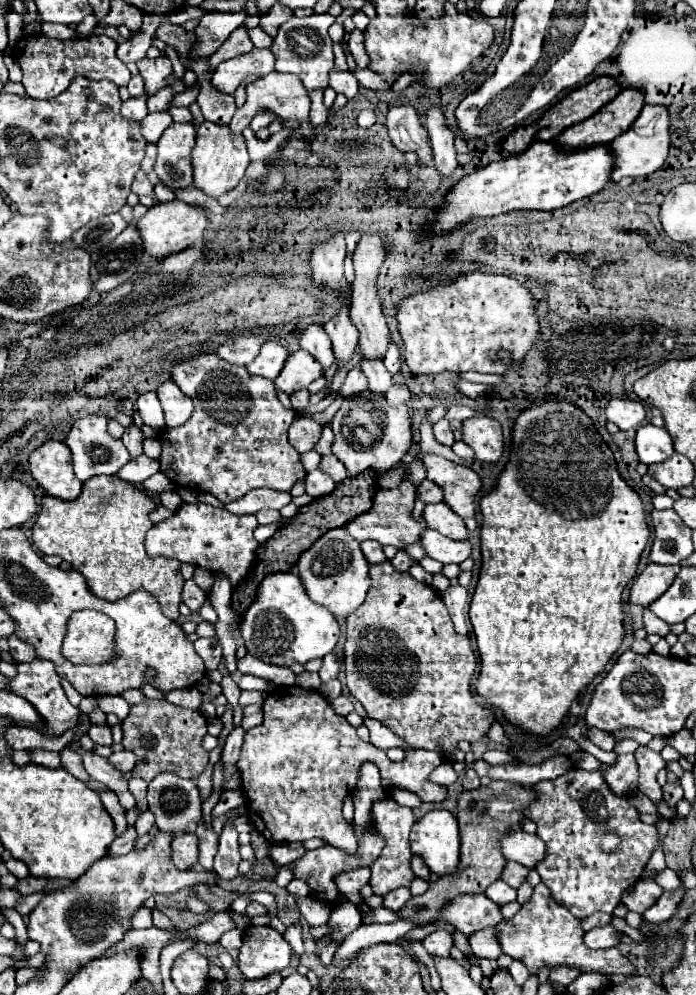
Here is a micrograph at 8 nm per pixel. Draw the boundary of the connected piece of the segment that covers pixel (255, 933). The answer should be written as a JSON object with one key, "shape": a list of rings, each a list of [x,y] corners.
{"shape":[[[250,926],[244,930],[244,942],[238,956],[238,968],[244,978],[264,978],[290,964],[292,948],[280,932],[270,926]]]}

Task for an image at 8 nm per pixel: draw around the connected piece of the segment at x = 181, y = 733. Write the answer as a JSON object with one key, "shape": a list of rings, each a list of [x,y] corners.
{"shape":[[[146,698],[140,704],[130,706],[130,714],[122,720],[122,746],[138,756],[132,770],[134,778],[152,782],[162,772],[178,774],[180,778],[198,778],[208,766],[208,752],[200,746],[206,736],[208,720],[198,710],[184,710],[166,700]]]}

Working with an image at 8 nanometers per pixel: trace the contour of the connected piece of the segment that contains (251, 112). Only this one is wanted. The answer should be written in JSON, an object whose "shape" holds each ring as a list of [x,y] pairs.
{"shape":[[[272,72],[272,74],[268,74],[268,76],[262,76],[262,78],[258,78],[256,82],[250,82],[250,84],[246,86],[246,94],[248,94],[246,104],[236,110],[232,122],[228,124],[230,132],[234,132],[234,134],[244,132],[244,130],[250,126],[250,120],[256,116],[256,112],[258,112],[260,108],[272,110],[272,112],[278,114],[282,120],[294,120],[294,122],[306,122],[306,120],[308,120],[308,114],[310,114],[310,98],[308,98],[306,88],[302,86],[302,82],[300,82],[294,74]]]}

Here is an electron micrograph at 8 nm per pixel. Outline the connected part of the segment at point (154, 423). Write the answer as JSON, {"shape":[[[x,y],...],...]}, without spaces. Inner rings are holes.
{"shape":[[[154,392],[140,394],[136,400],[136,410],[142,416],[144,424],[152,426],[154,430],[160,430],[164,426],[164,412],[162,412],[162,406]]]}

